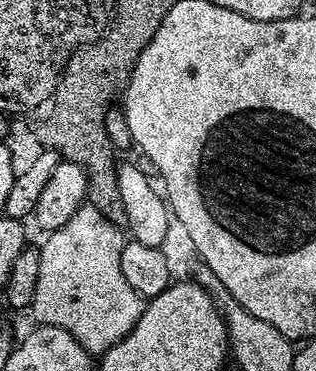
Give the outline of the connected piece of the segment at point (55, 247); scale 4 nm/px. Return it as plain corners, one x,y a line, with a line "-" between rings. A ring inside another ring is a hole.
89,202
85,203
77,210
76,214
72,216
68,223
64,224
64,227
51,231
45,238
46,242
41,243
40,246
40,272
38,276
38,282
36,282
35,294
32,298
32,305
30,312
34,314
34,319
39,325
62,327
65,331
68,331
86,350
92,354
103,354
108,347
116,345
120,339
128,334
136,324
136,320
143,314
143,308
145,306
145,299
141,298
134,288
128,285
128,282
124,280
124,274
120,271
119,252
123,250
126,238
121,230
121,227
116,226
104,216
97,208
91,205

